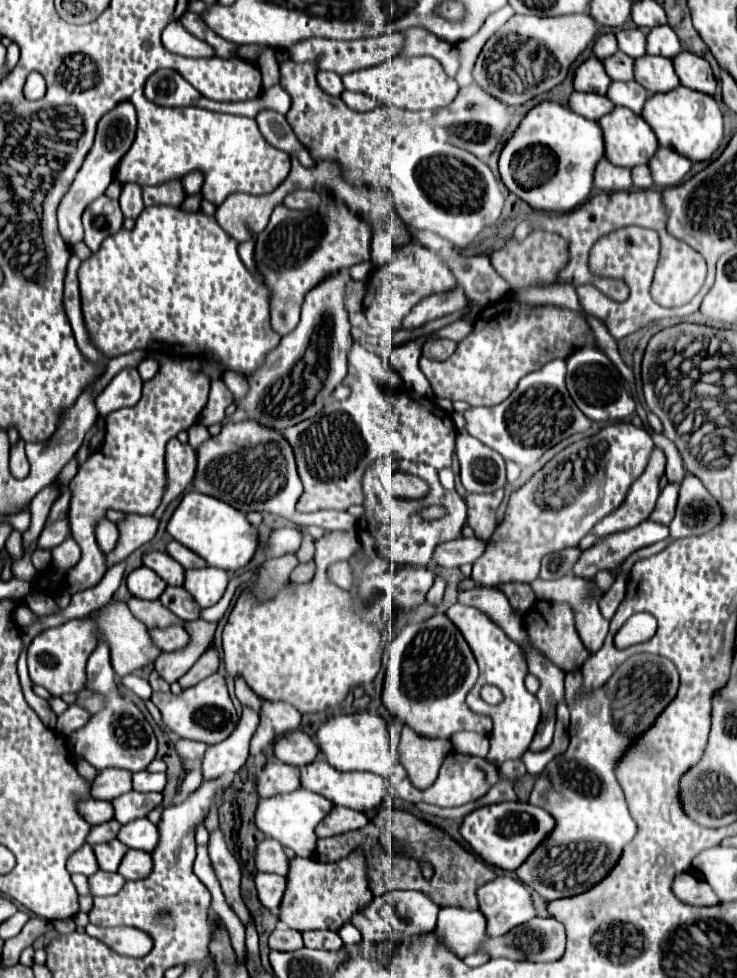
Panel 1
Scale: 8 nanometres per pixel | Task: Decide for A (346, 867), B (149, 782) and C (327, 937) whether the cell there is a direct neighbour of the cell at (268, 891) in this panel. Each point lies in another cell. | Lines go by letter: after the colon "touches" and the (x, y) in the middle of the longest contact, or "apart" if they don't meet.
A: touches (282, 896)
B: apart
C: apart

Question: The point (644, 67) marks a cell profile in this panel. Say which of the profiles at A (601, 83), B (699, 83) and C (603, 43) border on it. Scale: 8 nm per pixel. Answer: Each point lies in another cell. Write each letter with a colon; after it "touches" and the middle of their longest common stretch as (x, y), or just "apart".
A: apart
B: touches (675, 71)
C: apart

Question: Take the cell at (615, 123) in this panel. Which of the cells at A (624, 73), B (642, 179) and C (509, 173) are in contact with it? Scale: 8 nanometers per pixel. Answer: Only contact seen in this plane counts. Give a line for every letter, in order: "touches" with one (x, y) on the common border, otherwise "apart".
A: apart
B: touches (639, 164)
C: touches (602, 137)

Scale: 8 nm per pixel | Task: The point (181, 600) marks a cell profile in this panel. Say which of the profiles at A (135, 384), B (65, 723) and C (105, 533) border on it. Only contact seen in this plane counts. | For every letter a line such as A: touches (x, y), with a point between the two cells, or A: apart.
A: apart
B: apart
C: apart

